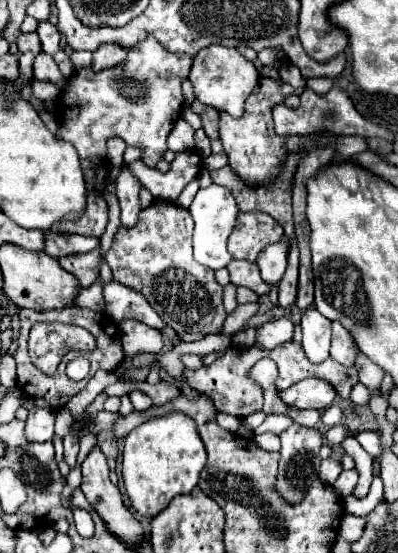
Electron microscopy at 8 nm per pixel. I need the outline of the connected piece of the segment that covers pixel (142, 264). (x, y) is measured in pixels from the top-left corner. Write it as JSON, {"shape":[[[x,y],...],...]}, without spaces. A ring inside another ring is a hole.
{"shape":[[[153,200],[149,208],[141,210],[135,228],[119,228],[105,260],[113,272],[113,280],[143,292],[165,324],[179,336],[187,332],[219,334],[227,318],[223,308],[223,286],[219,286],[211,268],[193,260],[191,236],[193,222],[189,210],[175,202]]]}

